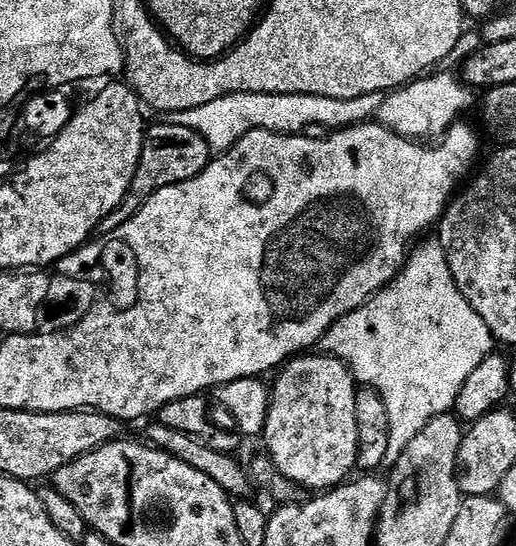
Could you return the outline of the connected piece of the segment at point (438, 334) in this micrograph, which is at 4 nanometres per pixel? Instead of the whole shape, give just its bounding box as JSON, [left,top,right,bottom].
[319,240,495,467]

